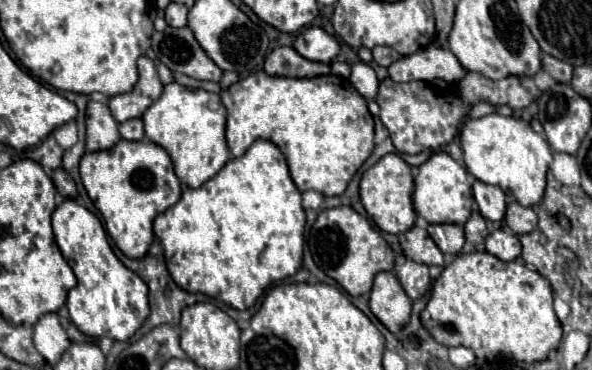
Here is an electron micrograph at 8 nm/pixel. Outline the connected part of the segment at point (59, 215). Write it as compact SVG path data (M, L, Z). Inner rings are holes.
M71 175L67 179L59 179L59 185L55 187L63 199L71 199L63 201L53 213L55 241L77 277L77 287L71 289L67 295L67 309L71 321L81 333L89 337L127 341L151 313L147 283L115 257L101 221L89 209L73 201L77 199L77 187Z

